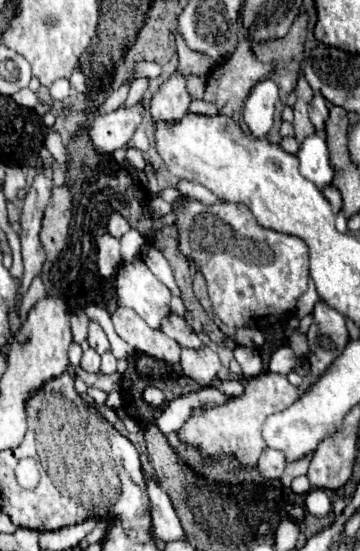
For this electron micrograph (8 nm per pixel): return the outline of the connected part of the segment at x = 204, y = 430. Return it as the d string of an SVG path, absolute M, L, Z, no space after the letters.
M266 372L246 380L244 396L232 398L228 404L218 408L194 412L194 416L178 430L178 438L186 444L198 446L204 458L214 458L218 454L234 454L242 464L254 466L258 462L258 456L266 448L266 442L260 436L264 420L270 414L288 408L296 400L298 400L298 388L294 388L286 376Z

